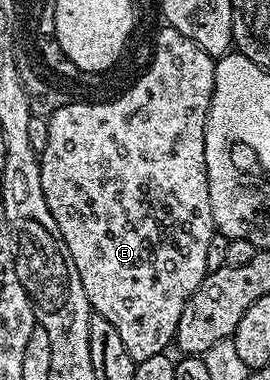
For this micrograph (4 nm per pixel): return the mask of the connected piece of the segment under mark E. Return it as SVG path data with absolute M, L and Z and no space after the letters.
M165 24L162 27L157 34L153 63L146 68L145 75L126 94L121 94L110 102L66 101L63 108L59 108L48 118L47 146L39 154L43 196L47 200L47 208L51 208L51 216L55 216L55 224L59 224L59 232L63 232L63 240L75 260L75 268L79 268L79 280L83 280L83 292L87 292L92 313L99 314L111 320L111 324L115 324L115 332L119 332L123 348L127 348L136 363L156 354L164 354L170 349L168 346L171 346L177 336L179 316L183 316L187 300L206 276L207 248L215 235L205 163L205 121L210 100L213 98L215 58L173 26Z

